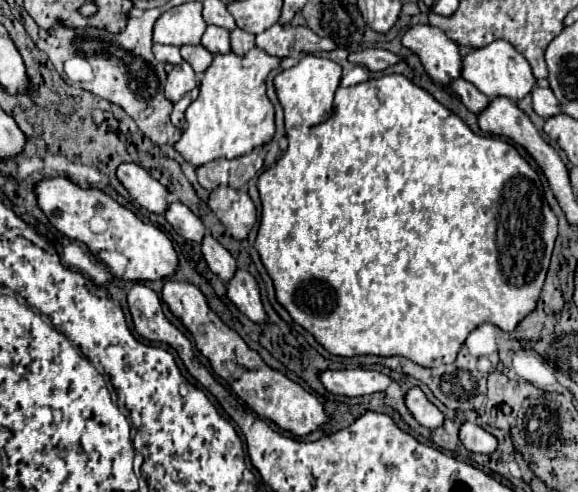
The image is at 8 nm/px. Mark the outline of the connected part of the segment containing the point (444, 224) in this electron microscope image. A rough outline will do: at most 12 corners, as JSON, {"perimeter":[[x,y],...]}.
{"perimeter":[[400,74],[274,78],[276,300],[452,364],[536,308],[558,220]]}

